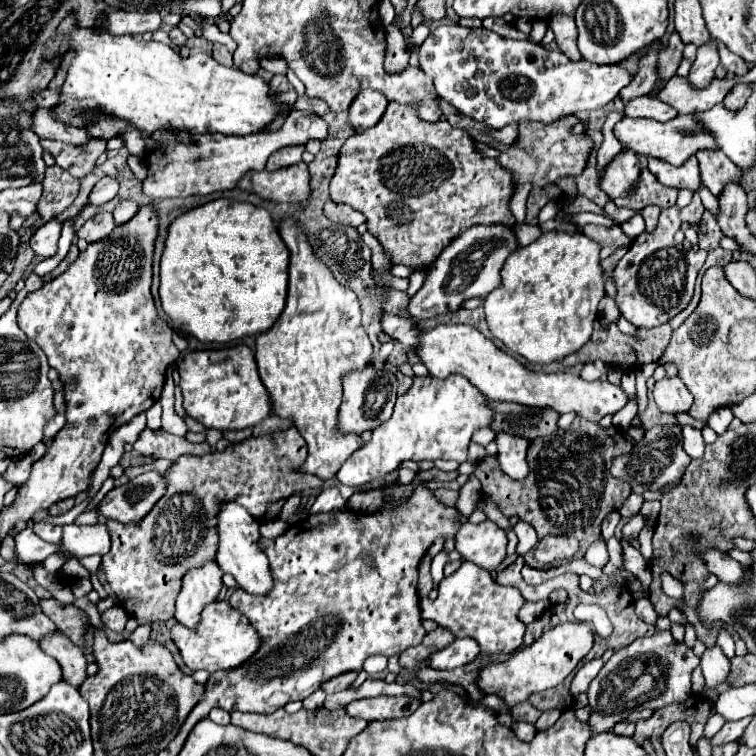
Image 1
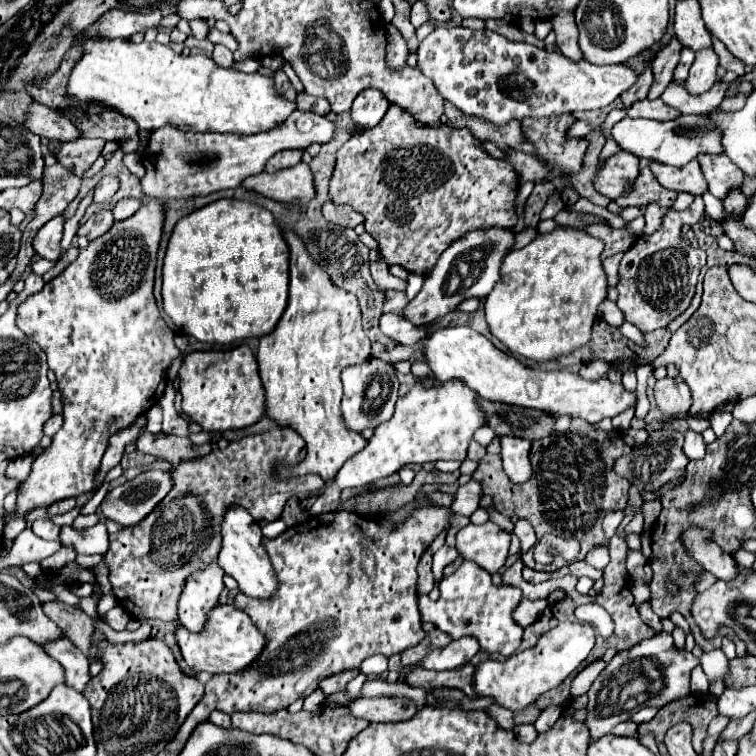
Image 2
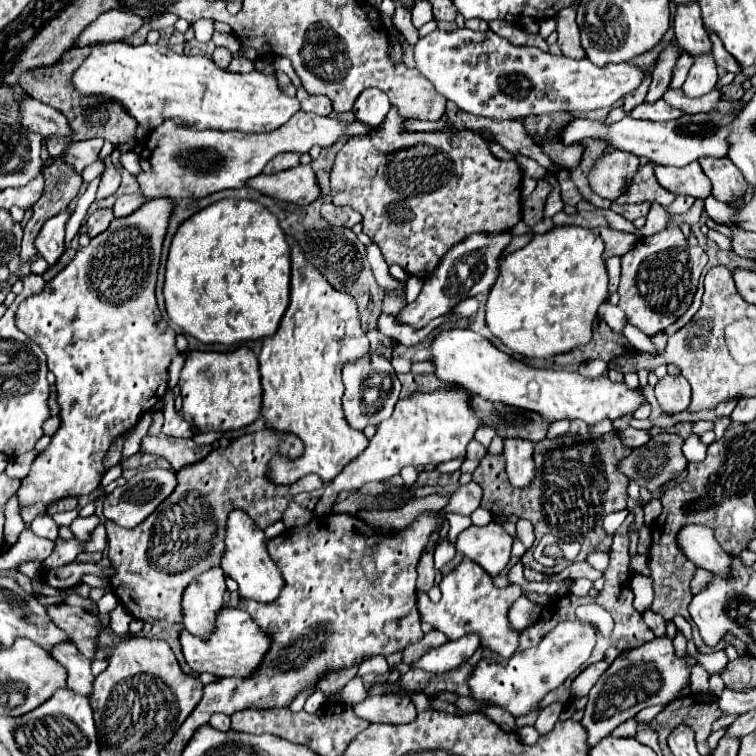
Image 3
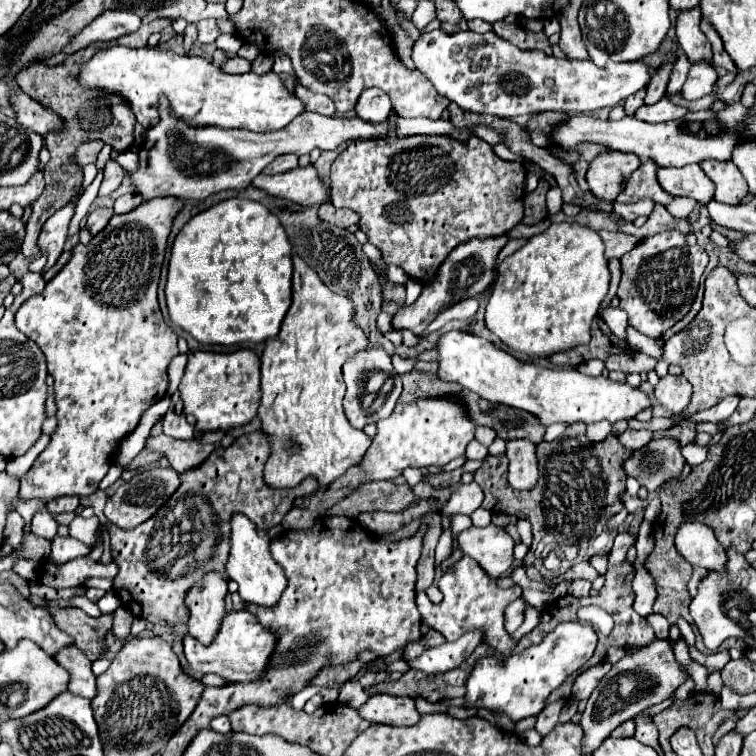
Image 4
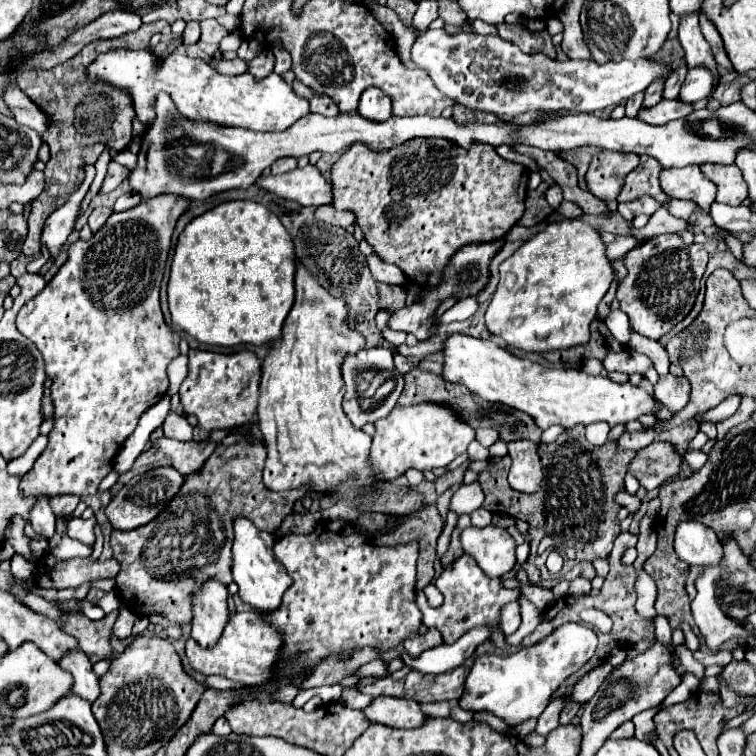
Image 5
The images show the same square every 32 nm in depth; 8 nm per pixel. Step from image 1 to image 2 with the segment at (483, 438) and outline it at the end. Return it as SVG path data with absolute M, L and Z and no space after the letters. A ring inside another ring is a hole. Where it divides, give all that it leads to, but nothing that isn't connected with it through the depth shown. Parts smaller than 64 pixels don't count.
M482 426L482 428L478 428L478 430L474 432L474 440L476 440L478 444L482 444L482 446L488 446L494 438L496 438L496 434L494 434L492 428L488 428L488 426Z

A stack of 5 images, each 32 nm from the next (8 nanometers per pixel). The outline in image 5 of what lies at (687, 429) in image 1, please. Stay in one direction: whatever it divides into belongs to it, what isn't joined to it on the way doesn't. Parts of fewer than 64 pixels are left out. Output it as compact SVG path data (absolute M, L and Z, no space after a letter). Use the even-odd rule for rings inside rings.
M686 448L684 452L682 452L682 456L684 456L684 460L690 464L690 468L692 470L698 470L704 462L706 462L706 454L702 452L702 450L696 450L696 448Z

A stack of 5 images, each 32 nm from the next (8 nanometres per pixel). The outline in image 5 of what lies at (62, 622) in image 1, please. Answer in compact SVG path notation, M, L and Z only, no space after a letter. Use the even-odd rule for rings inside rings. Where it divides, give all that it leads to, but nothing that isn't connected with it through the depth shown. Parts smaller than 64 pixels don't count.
M70 610L68 616L64 616L64 632L78 640L80 650L92 662L98 662L102 658L108 658L112 652L108 640L112 634L116 614L118 612L114 610L112 614L106 614L102 620L90 620L84 616L82 610Z

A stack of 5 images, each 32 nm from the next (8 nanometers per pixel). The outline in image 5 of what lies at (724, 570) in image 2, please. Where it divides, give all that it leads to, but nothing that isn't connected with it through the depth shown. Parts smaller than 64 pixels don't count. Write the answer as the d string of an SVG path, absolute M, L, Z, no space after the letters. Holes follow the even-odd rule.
M682 522L676 530L674 548L680 560L694 566L716 566L722 560L722 544L714 530L700 522Z

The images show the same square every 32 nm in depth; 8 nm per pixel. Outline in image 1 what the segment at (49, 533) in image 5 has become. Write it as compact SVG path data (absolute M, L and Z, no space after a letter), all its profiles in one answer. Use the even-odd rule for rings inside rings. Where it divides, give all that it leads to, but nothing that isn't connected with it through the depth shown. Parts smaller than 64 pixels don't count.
M34 524L34 532L56 546L62 546L62 526L54 526L54 524Z

